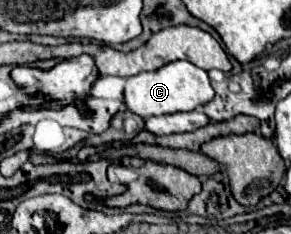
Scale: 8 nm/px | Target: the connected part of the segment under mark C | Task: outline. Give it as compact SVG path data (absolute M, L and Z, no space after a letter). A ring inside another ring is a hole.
M176 60L160 70L154 72L140 72L126 80L124 88L124 102L128 110L134 114L148 118L148 116L162 116L162 114L174 114L174 112L190 112L214 98L214 90L210 86L208 74L202 68L196 68L188 60Z

